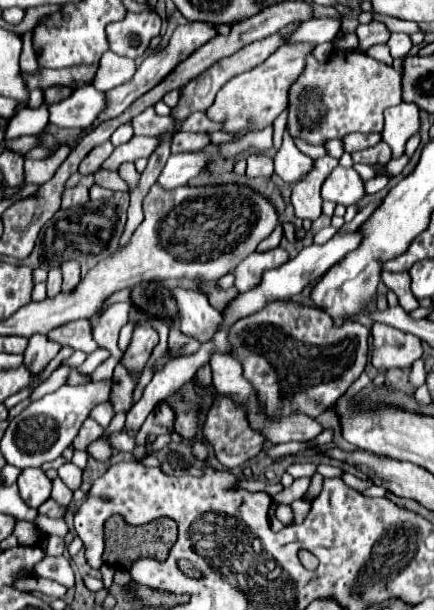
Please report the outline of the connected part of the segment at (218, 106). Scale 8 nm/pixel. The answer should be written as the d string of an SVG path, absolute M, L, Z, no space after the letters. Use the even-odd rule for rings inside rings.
M312 43L282 45L264 63L230 79L230 83L226 83L218 91L214 105L208 109L208 117L212 121L224 123L226 131L240 131L240 129L260 131L260 129L272 125L274 119L286 109L290 83L294 83L294 79L298 79L298 75L302 75L304 67L306 67L306 55L312 51L314 51Z

